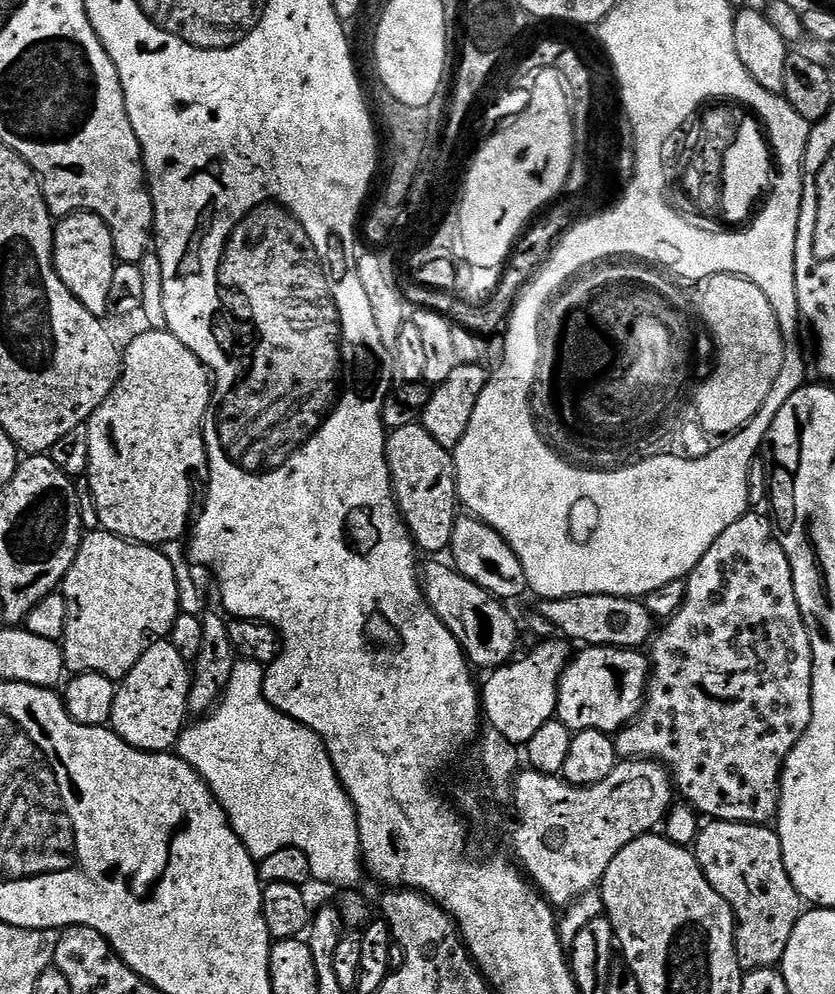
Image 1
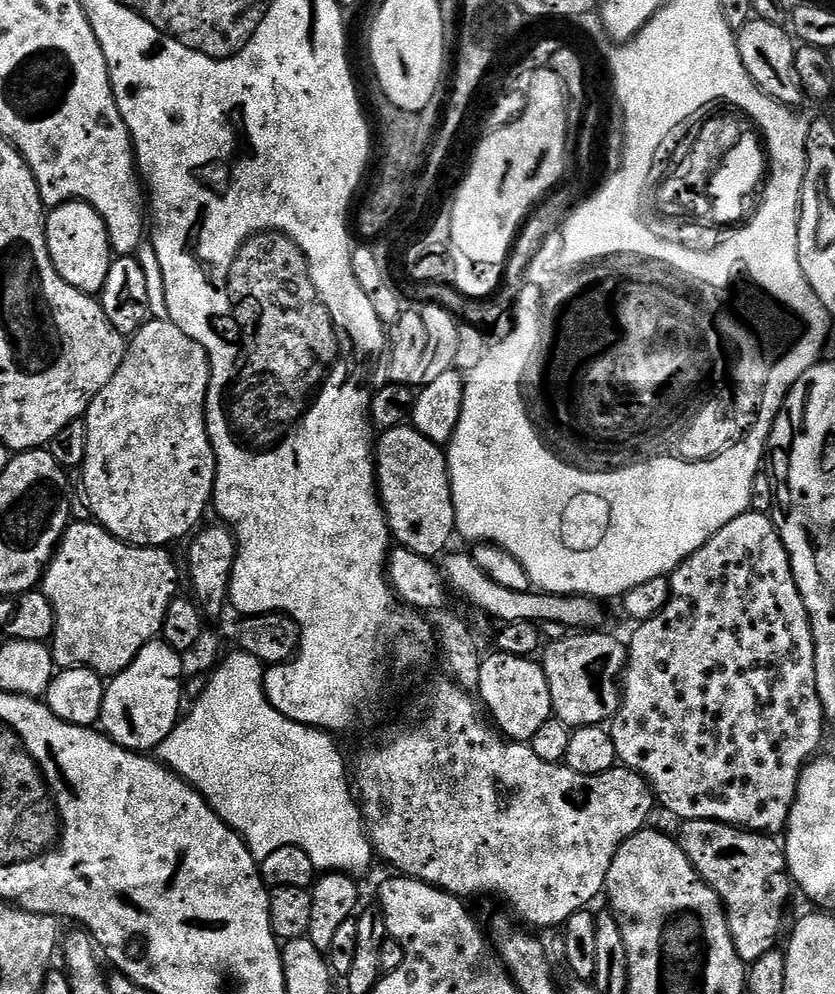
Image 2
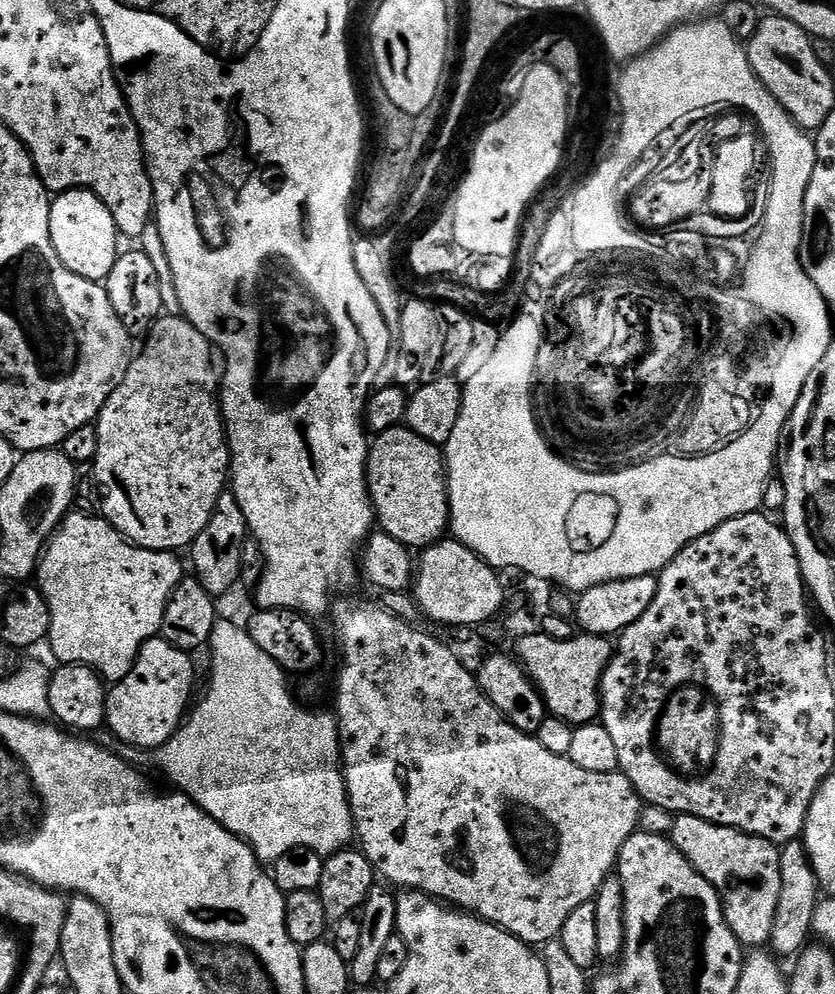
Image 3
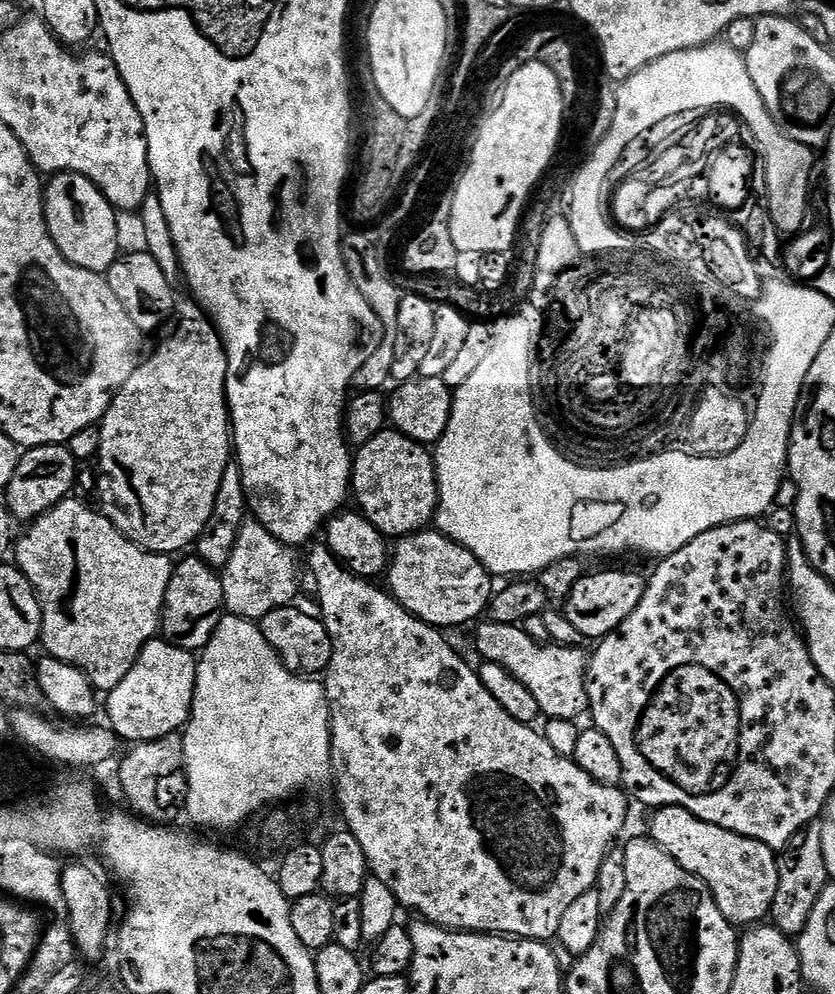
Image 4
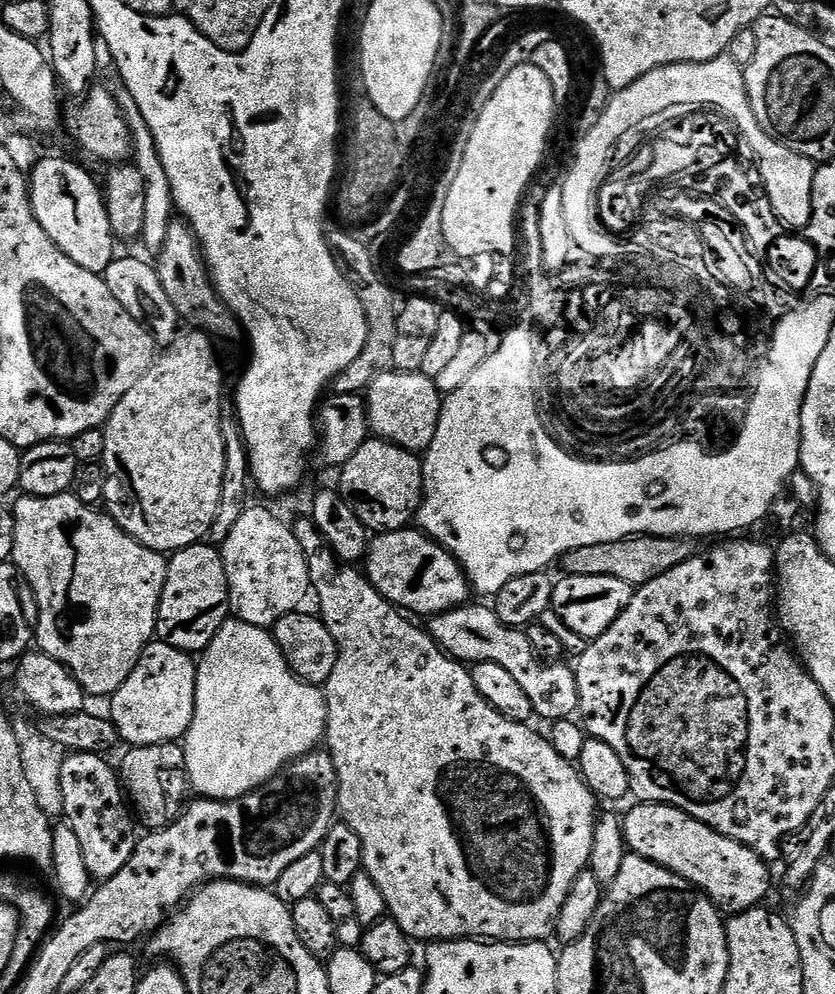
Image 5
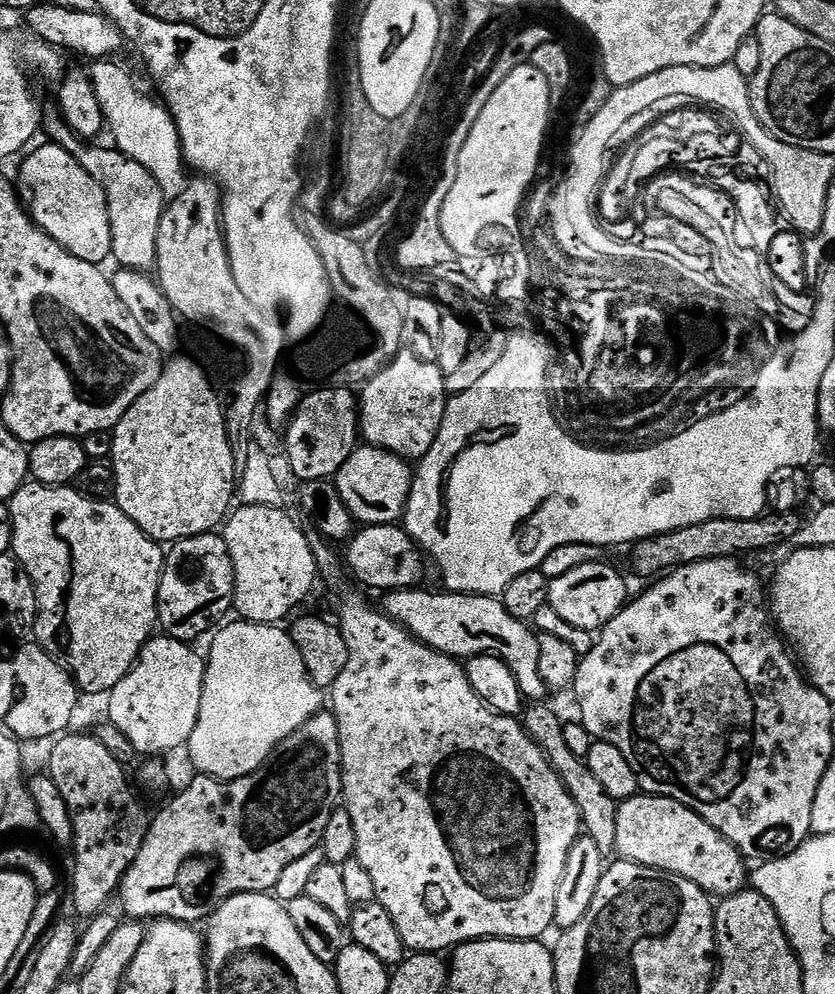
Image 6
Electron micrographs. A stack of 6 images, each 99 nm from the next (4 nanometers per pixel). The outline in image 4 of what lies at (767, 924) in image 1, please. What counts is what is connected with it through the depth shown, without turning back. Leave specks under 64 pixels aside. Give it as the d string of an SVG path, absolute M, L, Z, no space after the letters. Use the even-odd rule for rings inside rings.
M678 806L657 808L651 816L652 841L666 850L682 870L697 876L711 890L718 910L733 926L756 926L769 919L774 893L778 891L777 853L773 848L722 830L722 826L702 822L702 818Z

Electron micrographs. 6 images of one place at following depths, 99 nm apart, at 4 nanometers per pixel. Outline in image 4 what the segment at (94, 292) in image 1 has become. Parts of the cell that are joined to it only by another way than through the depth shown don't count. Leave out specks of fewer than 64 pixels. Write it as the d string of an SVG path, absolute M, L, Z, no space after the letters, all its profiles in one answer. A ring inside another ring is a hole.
M58 172L47 181L44 190L44 217L48 232L58 250L71 264L91 272L107 273L108 267L121 255L120 232L116 229L118 213L86 178L73 172Z

